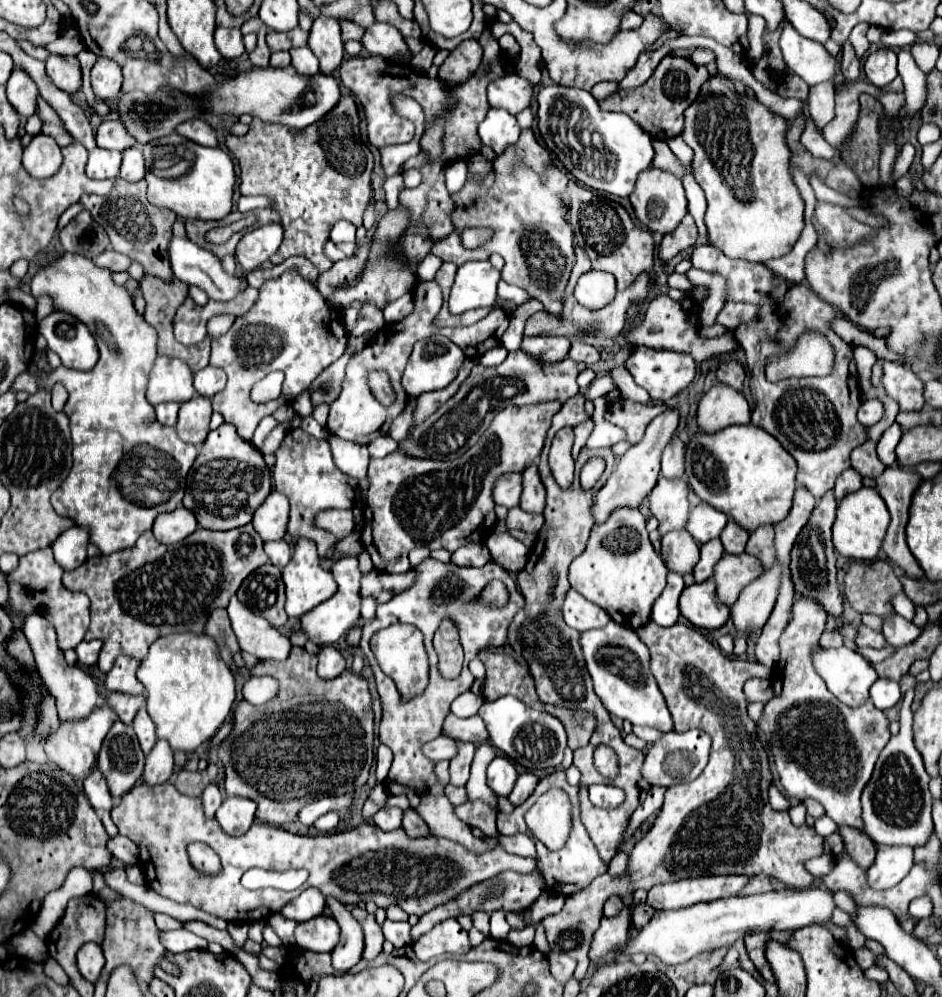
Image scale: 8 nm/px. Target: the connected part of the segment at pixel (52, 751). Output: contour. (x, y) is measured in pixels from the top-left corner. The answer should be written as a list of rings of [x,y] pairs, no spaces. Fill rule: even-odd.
[[[96,707],[92,711],[92,717],[88,717],[88,721],[64,721],[60,729],[52,733],[52,737],[46,737],[48,761],[54,763],[64,773],[72,775],[74,781],[84,781],[94,771],[100,745],[114,721],[116,721],[116,715],[112,713],[112,709],[104,709],[104,707]]]

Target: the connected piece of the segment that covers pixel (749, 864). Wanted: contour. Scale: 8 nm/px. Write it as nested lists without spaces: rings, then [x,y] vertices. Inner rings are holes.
[[[650,620],[640,631],[636,631],[638,637],[648,645],[650,655],[652,655],[652,673],[658,681],[658,687],[666,699],[668,711],[674,721],[674,731],[684,733],[692,727],[698,727],[706,731],[712,739],[712,749],[710,749],[710,761],[702,775],[694,779],[692,783],[686,785],[674,785],[668,787],[664,795],[664,807],[660,809],[652,829],[646,833],[642,841],[638,841],[630,853],[628,859],[628,873],[612,879],[610,875],[600,875],[596,877],[586,889],[576,891],[566,897],[566,903],[560,913],[548,915],[542,919],[542,927],[546,931],[546,939],[550,945],[550,951],[562,951],[568,953],[578,961],[574,977],[578,981],[584,979],[590,959],[588,959],[588,949],[594,931],[600,925],[602,919],[602,905],[610,895],[626,895],[628,891],[636,889],[652,889],[654,885],[662,883],[672,883],[680,879],[690,879],[690,877],[708,877],[708,875],[766,875],[772,879],[782,881],[788,887],[794,889],[806,889],[812,885],[814,877],[806,871],[804,863],[812,857],[822,855],[822,837],[814,831],[814,827],[802,825],[794,827],[788,811],[774,811],[768,803],[768,787],[772,783],[772,773],[770,773],[770,763],[768,755],[754,733],[754,721],[746,713],[746,695],[742,691],[746,679],[750,677],[760,677],[760,679],[770,679],[772,671],[764,667],[762,663],[752,663],[752,661],[742,661],[736,657],[726,657],[720,653],[698,629],[686,627],[686,625],[672,625],[672,627],[660,627]],[[720,705],[726,705],[726,711],[718,711]]]

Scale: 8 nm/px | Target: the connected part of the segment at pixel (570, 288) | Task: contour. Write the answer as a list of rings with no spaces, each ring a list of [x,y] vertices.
[[[574,245],[574,251],[576,251],[576,265],[574,265],[572,269],[568,284],[565,289],[563,301],[565,301],[569,295],[573,294],[576,282],[580,275],[592,269],[592,265],[590,265],[590,259],[588,259],[588,255],[584,253],[584,249],[582,249],[580,245]]]

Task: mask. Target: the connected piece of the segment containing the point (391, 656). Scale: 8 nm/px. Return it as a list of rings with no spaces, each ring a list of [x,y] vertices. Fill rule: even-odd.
[[[414,627],[414,647],[382,647],[376,649],[380,667],[398,687],[400,699],[406,703],[420,695],[428,685],[428,655],[422,633]]]

